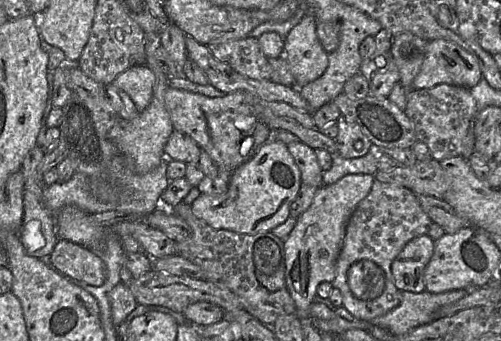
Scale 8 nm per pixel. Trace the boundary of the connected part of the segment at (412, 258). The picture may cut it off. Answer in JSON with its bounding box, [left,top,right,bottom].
[391,235,435,291]

